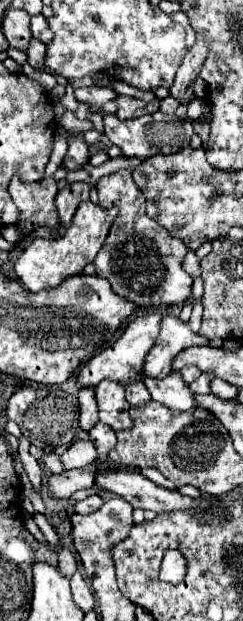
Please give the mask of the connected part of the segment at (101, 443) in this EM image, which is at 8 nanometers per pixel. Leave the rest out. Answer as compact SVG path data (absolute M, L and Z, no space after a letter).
M97 422L97 424L93 426L93 430L89 432L89 438L91 438L91 442L95 444L95 448L97 448L97 452L99 452L101 456L109 454L109 450L111 450L111 448L115 446L115 442L117 442L115 432L111 430L111 426L105 426L103 422Z

